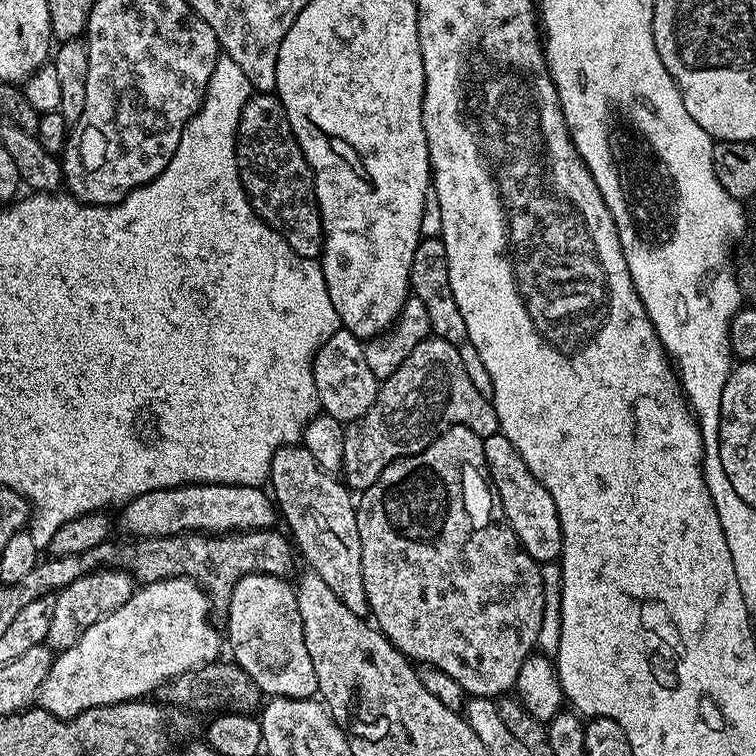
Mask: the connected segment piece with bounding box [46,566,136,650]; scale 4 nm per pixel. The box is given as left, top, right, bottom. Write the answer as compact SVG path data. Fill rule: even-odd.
M112 566L96 569L75 579L70 586L57 593L53 604L54 616L51 618L50 628L47 631L47 645L53 650L72 648L82 636L108 612L129 600L136 589L133 577L122 568Z

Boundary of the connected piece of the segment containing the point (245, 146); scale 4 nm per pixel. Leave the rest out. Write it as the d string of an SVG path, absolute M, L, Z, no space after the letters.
M261 92L253 94L246 102L238 122L236 161L244 193L248 195L248 201L260 219L265 220L283 238L294 254L307 260L316 260L324 250L324 219L320 216L320 207L316 201L316 183L312 177L312 168L294 138L294 130L286 118L286 110L279 96Z

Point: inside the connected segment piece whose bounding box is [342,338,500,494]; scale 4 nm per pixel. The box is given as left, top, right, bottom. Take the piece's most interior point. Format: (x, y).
(430, 392)

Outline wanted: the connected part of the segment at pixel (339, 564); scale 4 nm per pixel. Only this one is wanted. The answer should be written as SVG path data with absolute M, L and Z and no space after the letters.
M303 443L288 444L276 451L272 459L271 484L270 492L278 505L279 515L288 523L287 531L303 563L305 560L308 563L305 565L316 572L334 594L338 594L346 610L367 617L366 582L362 582L362 542L358 538L353 493L333 473L321 470L314 454L310 454Z

